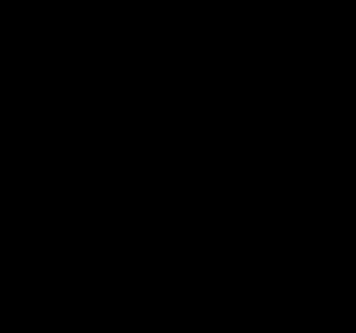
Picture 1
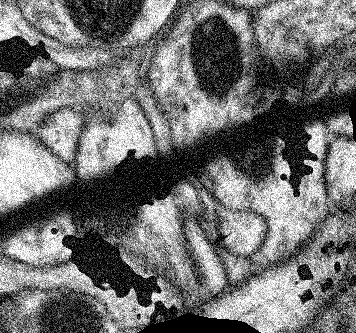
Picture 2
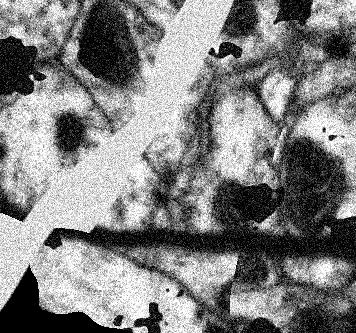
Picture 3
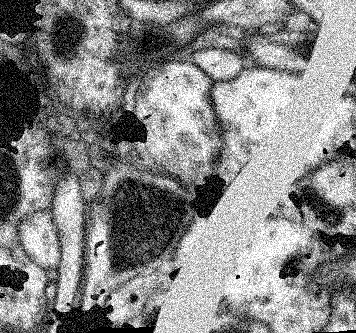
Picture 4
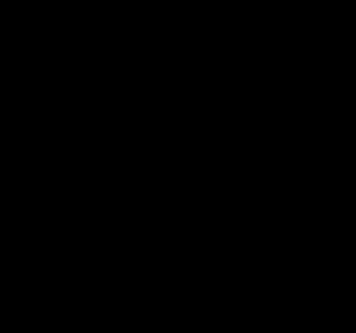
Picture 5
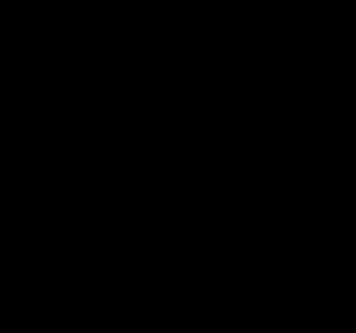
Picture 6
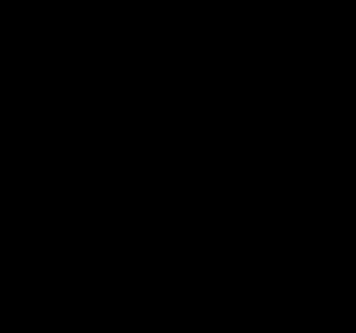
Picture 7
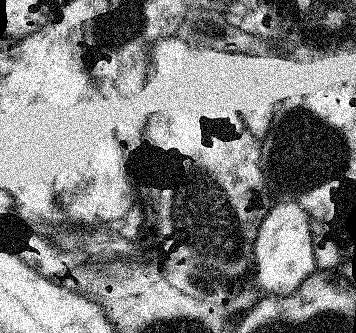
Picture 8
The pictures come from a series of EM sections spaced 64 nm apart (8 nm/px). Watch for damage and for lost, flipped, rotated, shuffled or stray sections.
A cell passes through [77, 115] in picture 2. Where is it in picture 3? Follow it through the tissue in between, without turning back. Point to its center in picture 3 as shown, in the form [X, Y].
[275, 92]

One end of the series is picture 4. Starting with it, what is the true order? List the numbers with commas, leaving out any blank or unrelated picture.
4, 2, 3, 8

